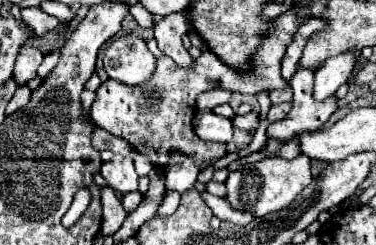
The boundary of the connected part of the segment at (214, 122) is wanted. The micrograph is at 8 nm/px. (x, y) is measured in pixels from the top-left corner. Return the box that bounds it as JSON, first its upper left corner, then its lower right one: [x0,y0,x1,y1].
[194,111,232,143]

